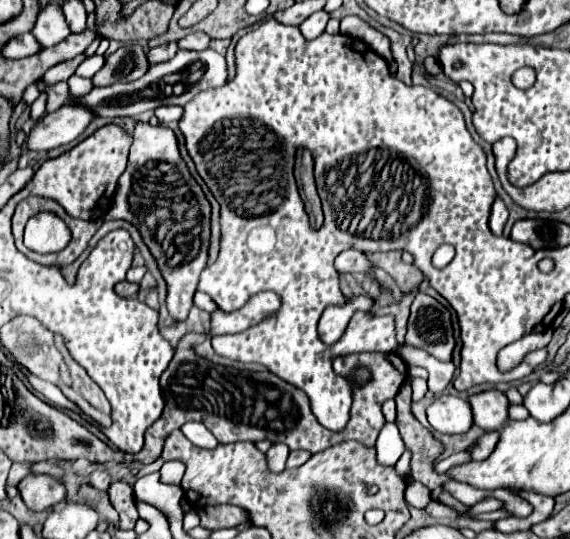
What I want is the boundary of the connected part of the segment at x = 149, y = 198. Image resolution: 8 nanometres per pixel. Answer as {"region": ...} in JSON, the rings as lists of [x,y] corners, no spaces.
{"region":[[[137,124],[133,130],[129,164],[117,182],[107,218],[127,220],[139,230],[167,282],[167,310],[175,320],[187,318],[193,306],[199,274],[207,264],[209,216],[211,206],[181,160],[173,130],[163,124]]]}

